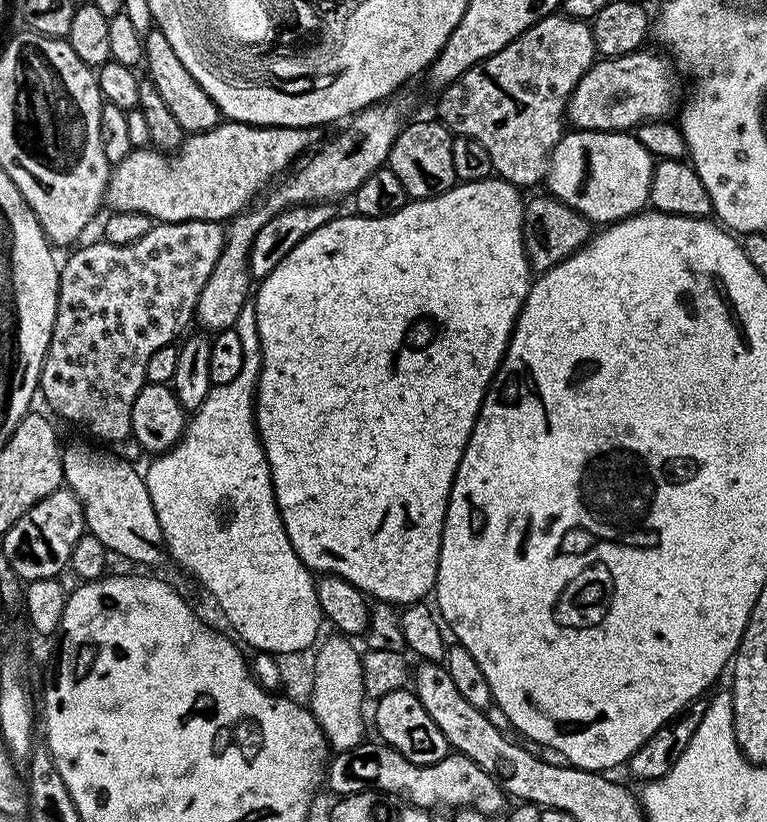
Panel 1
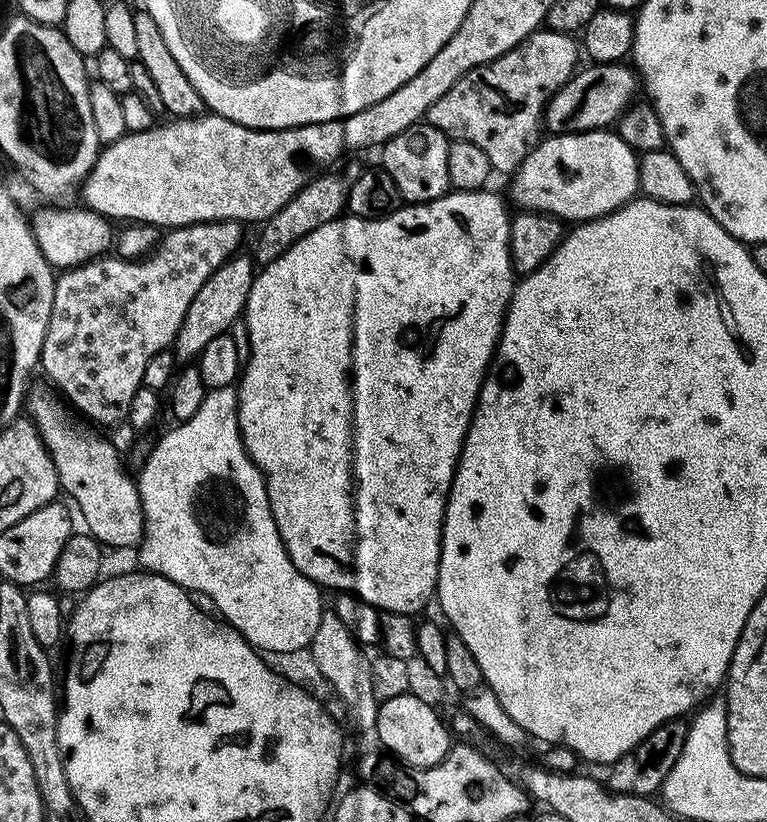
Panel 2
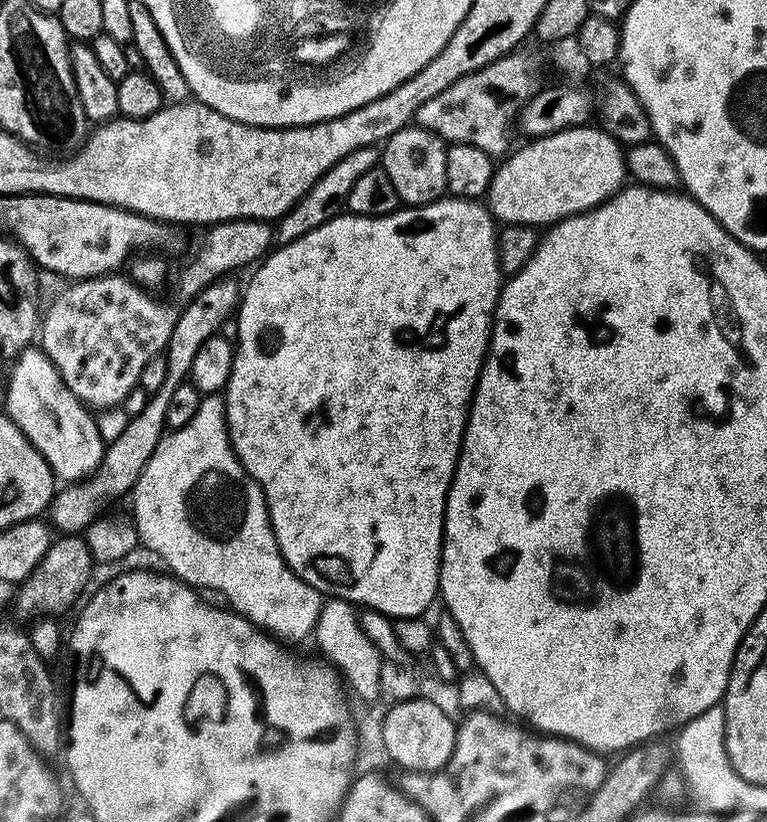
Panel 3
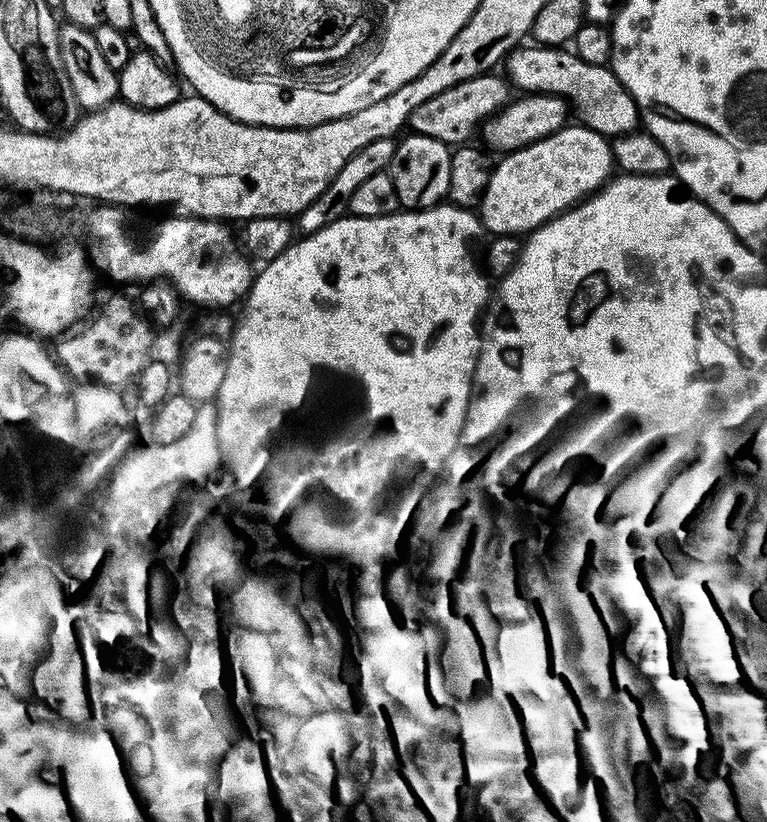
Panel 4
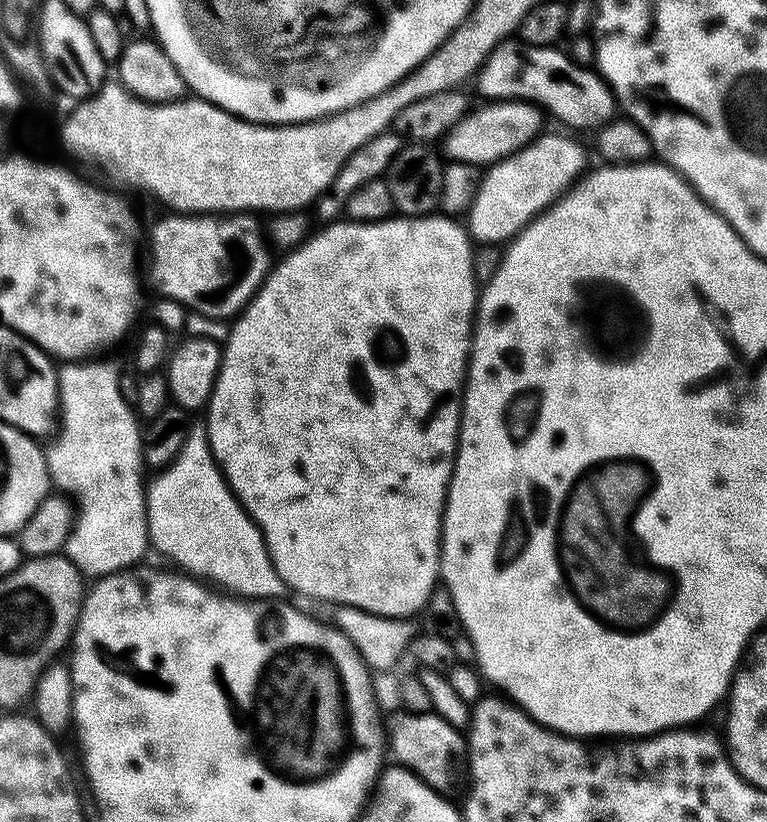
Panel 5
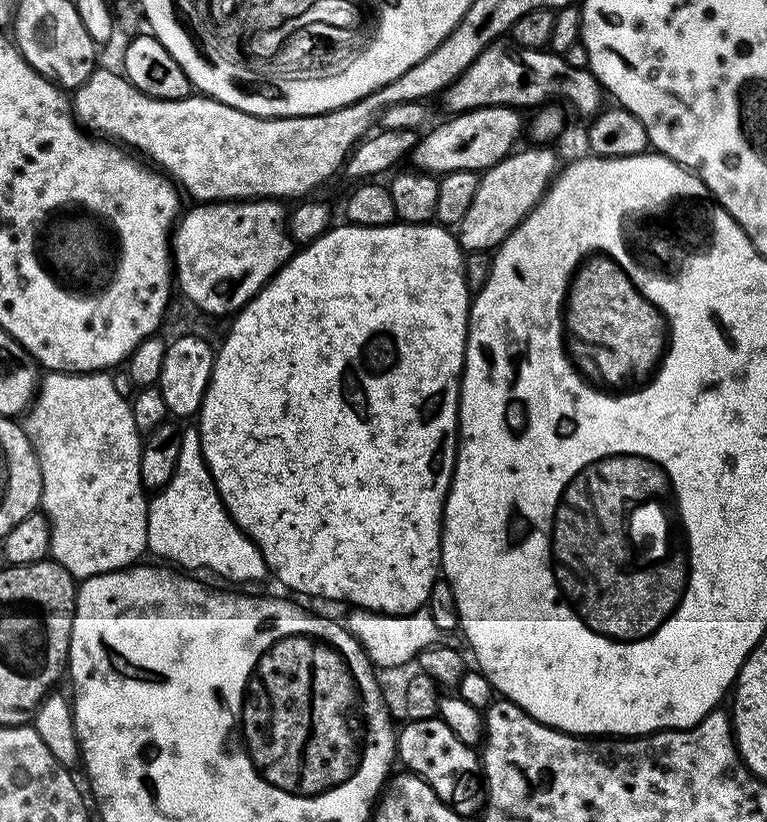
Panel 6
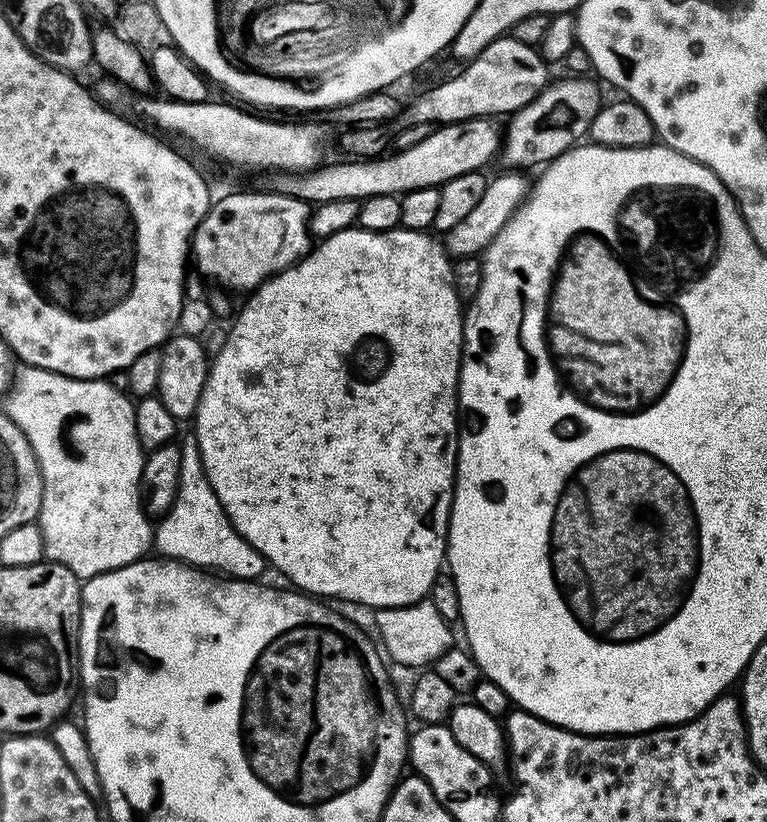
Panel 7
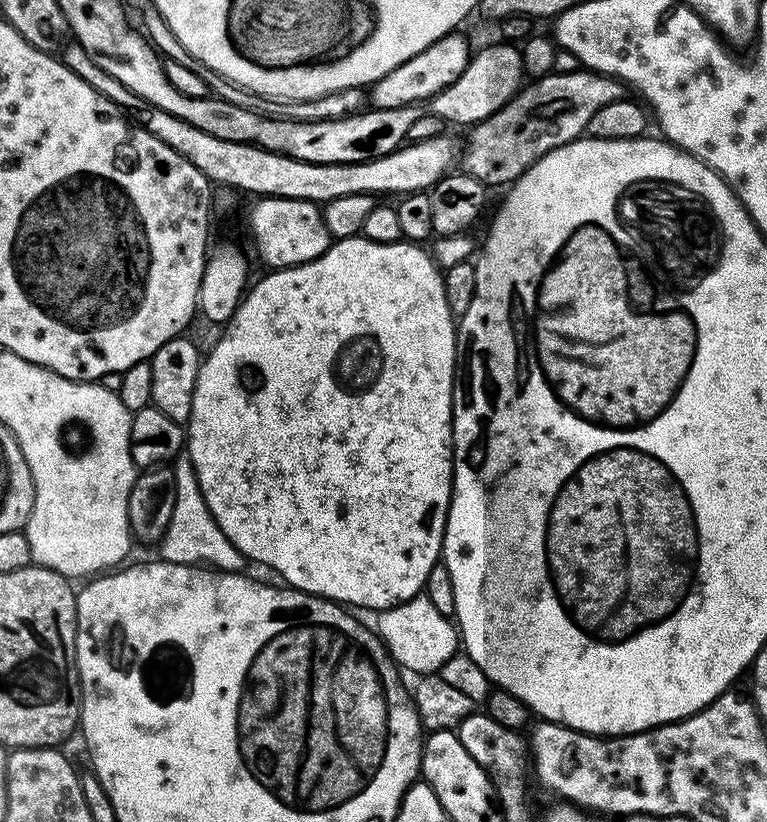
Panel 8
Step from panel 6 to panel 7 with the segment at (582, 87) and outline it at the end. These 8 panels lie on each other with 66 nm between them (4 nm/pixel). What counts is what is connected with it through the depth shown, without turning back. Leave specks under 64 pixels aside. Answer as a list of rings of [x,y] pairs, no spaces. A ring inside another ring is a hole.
[[[511,34],[492,40],[486,50],[479,52],[461,68],[464,69],[457,76],[418,93],[409,104],[405,103],[398,117],[399,127],[409,128],[419,124],[443,126],[461,124],[463,120],[504,118],[526,106],[550,83],[549,65],[544,63],[539,51],[518,42]]]

